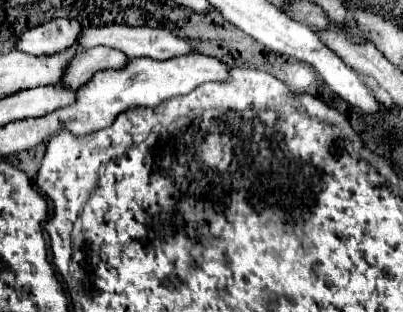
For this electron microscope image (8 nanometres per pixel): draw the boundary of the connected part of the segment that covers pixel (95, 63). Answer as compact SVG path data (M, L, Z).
M95 46L95 48L83 50L81 54L77 54L71 60L61 84L69 86L69 88L83 86L99 70L109 70L109 68L121 70L121 66L125 66L125 62L129 62L129 60L131 58L125 58L125 54L121 54L121 50L113 50L107 46Z

